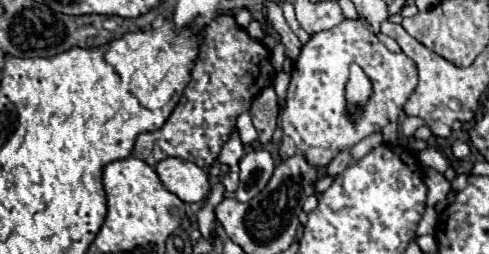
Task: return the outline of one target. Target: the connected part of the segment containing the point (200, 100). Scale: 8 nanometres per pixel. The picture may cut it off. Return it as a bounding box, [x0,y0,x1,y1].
[133,16,275,170]

